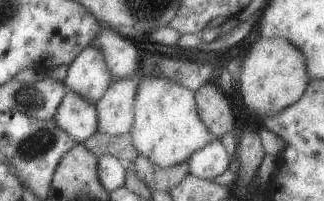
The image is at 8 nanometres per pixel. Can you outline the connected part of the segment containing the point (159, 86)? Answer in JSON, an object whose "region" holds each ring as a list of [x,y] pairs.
{"region":[[[157,76],[143,78],[138,86],[129,133],[137,152],[163,168],[188,161],[194,152],[217,138],[199,116],[195,93],[172,80]]]}

